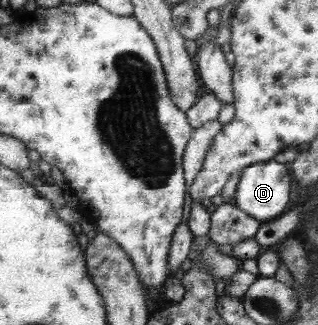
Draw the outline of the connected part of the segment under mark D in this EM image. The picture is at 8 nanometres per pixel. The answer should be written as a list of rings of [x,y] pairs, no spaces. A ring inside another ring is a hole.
[[[274,160],[260,162],[255,165],[246,166],[241,170],[238,183],[235,187],[233,204],[251,215],[260,223],[273,220],[275,216],[280,216],[289,202],[289,172],[285,168],[285,163],[277,164]]]

